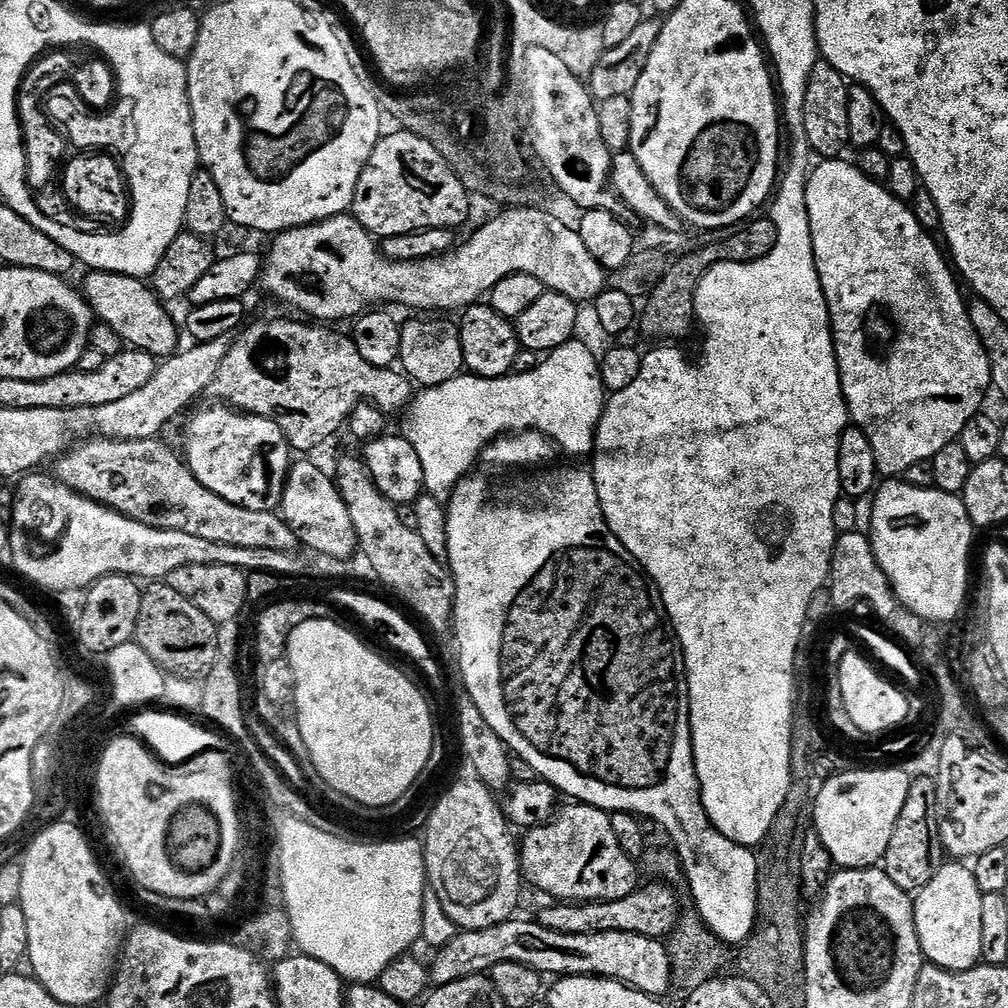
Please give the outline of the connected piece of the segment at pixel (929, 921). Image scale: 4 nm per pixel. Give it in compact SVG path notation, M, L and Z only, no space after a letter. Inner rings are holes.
M948 863L936 871L921 892L915 893L914 922L925 961L951 972L961 972L981 963L984 893L978 890L978 882L974 882L974 874L967 863Z

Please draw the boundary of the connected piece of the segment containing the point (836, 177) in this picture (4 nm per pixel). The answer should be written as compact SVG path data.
M844 158L825 159L818 163L820 165L817 168L813 167L808 173L806 210L810 218L814 262L818 270L818 278L822 282L824 297L828 303L828 313L832 323L832 341L840 371L840 385L844 391L844 401L848 404L851 423L860 428L862 434L866 434L866 438L870 438L877 469L882 470L885 477L896 478L901 475L903 469L914 466L914 462L932 460L934 454L942 450L942 446L959 441L966 422L970 422L970 418L978 415L984 395L990 392L992 382L990 362L986 358L986 350L982 350L982 342L978 342L978 334L974 334L974 326L970 326L966 296L960 293L961 285L942 248L942 253L940 253L939 246L932 241L933 237L924 231L918 218L914 218L911 207L905 201L896 200L885 185L875 184L873 180L860 173L855 163L847 164L845 160Z

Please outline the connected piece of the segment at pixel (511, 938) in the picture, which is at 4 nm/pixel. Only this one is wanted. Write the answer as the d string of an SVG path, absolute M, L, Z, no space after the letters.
M513 918L502 922L498 926L486 926L482 930L460 930L456 936L450 939L446 945L435 953L432 964L430 960L430 980L433 985L458 982L462 978L471 976L483 976L491 973L498 962L522 962L522 966L530 966L535 972L547 974L552 978L561 976L607 976L614 980L620 980L623 984L630 984L645 992L647 996L657 998L667 997L667 992L672 988L672 963L668 957L668 949L663 943L655 939L638 936L629 938L620 934L613 938L608 934L562 934L554 930L546 930L535 919L520 920Z

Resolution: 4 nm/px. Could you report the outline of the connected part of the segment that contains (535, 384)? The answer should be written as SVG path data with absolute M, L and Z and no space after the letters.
M580 338L568 340L541 359L540 364L529 372L512 372L502 378L482 378L471 374L455 376L450 382L442 382L437 388L417 391L411 404L403 413L402 434L414 446L422 461L424 487L442 505L447 505L460 485L460 481L473 471L481 459L484 447L498 437L514 432L540 432L549 436L561 453L568 456L593 455L596 447L596 431L604 413L606 389L600 377L597 353L592 353Z

